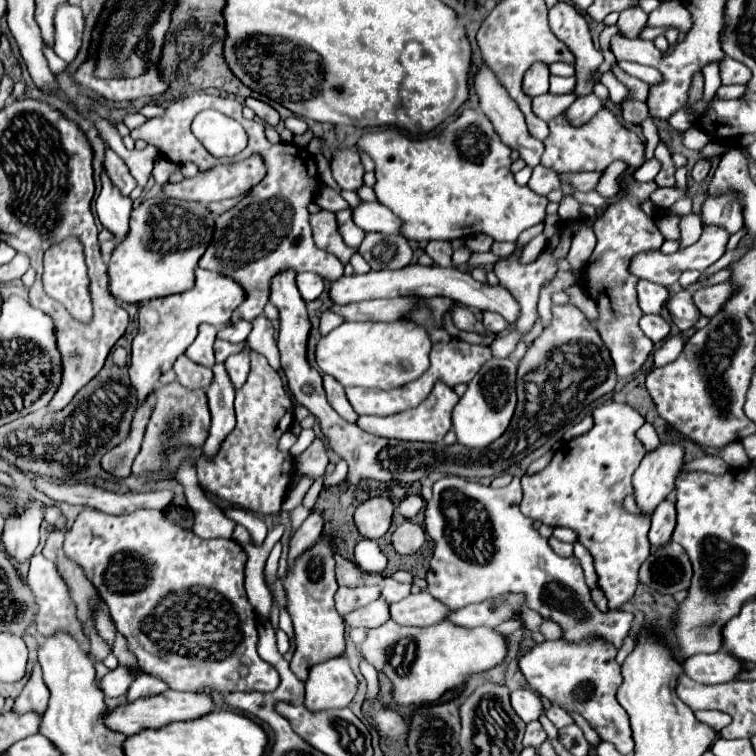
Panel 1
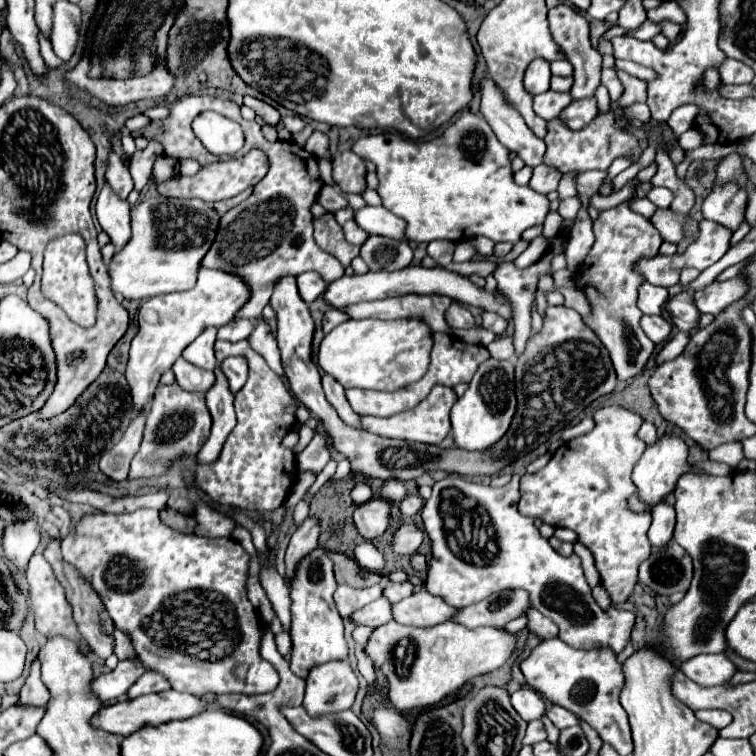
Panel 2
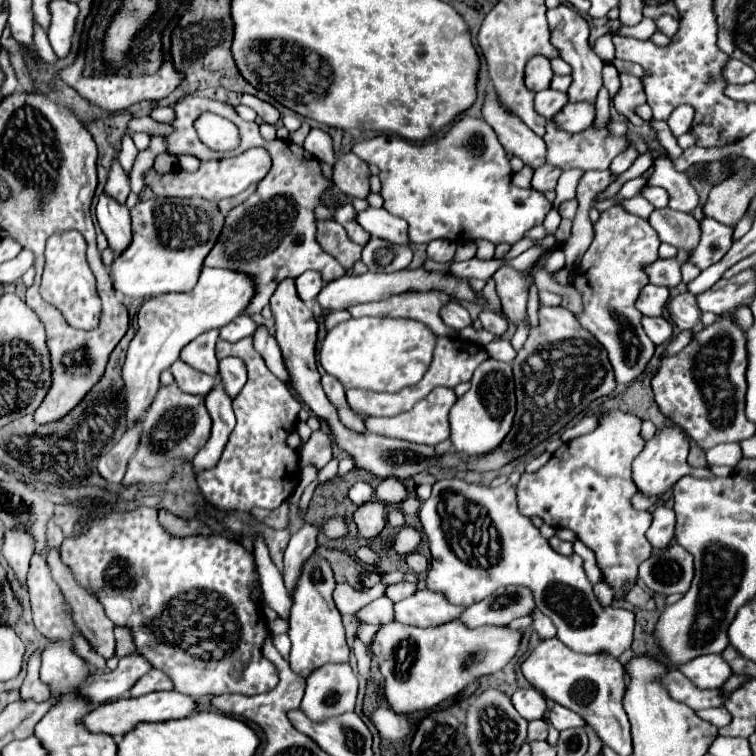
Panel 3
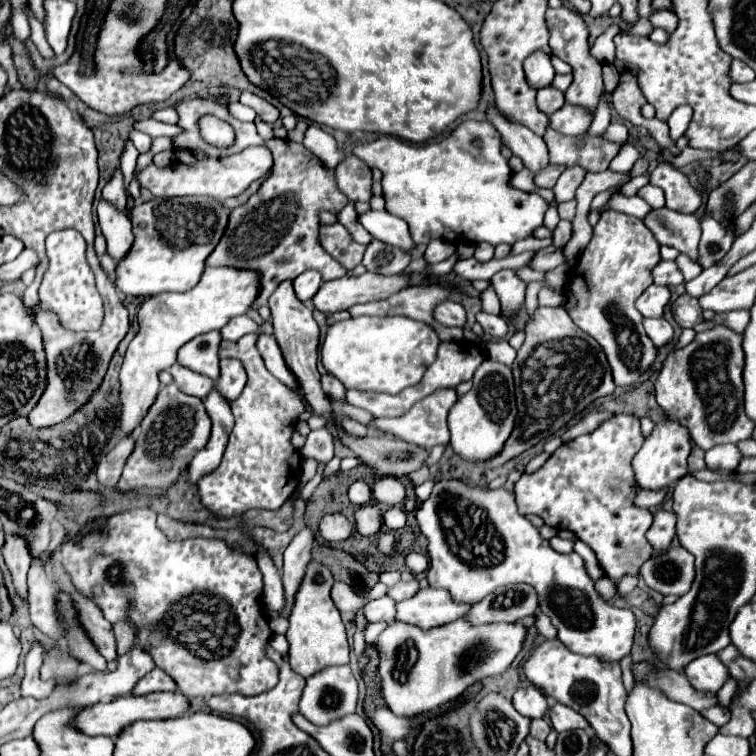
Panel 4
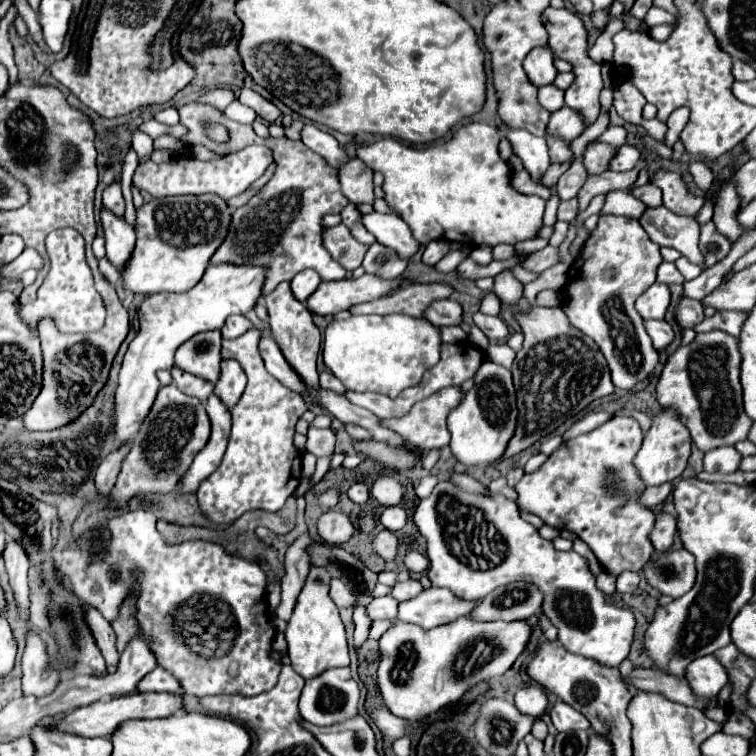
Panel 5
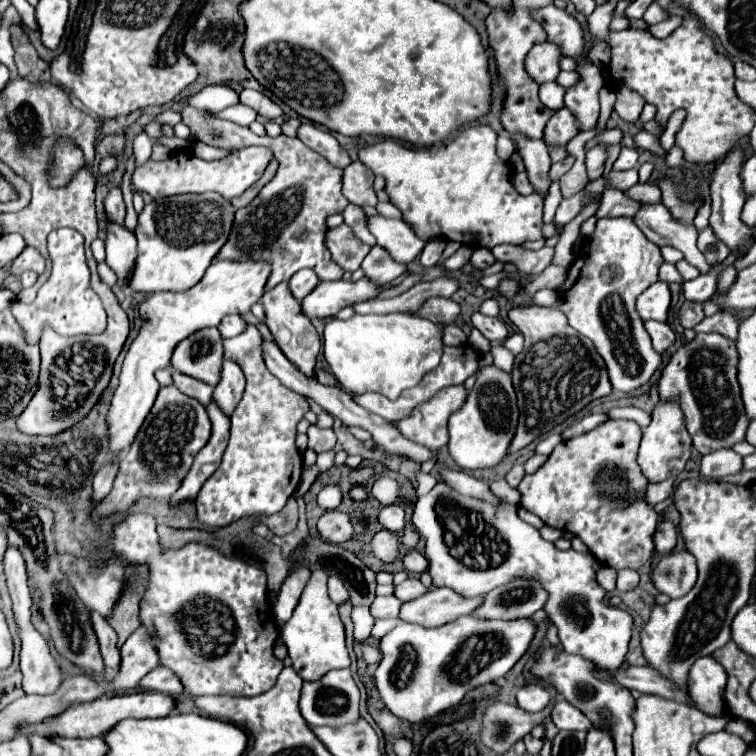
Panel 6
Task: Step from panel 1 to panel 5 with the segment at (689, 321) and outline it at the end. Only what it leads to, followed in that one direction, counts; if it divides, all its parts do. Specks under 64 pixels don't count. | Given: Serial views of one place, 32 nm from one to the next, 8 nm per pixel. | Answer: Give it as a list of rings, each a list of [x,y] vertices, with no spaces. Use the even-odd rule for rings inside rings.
[[[682,296],[676,304],[676,320],[682,328],[694,328],[696,324],[702,322],[704,314],[702,314],[702,304],[698,300],[692,300],[692,298],[686,298]]]

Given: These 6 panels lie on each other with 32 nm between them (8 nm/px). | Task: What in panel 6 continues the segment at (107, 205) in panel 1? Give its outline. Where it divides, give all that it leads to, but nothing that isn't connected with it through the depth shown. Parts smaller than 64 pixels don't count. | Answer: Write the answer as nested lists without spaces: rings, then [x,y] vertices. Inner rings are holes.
[[[106,216],[106,262],[118,274],[120,286],[126,288],[128,272],[136,258],[136,236],[124,224],[116,224]]]

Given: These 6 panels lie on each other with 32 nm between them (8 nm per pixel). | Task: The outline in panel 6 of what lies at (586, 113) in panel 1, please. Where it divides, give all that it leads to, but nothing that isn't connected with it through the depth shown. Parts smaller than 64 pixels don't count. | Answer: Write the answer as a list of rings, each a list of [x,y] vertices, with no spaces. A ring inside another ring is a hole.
[[[562,108],[562,110],[556,110],[554,116],[548,120],[546,130],[544,130],[544,140],[548,146],[552,144],[566,146],[578,132],[580,132],[580,124],[576,116],[572,116],[568,108]]]

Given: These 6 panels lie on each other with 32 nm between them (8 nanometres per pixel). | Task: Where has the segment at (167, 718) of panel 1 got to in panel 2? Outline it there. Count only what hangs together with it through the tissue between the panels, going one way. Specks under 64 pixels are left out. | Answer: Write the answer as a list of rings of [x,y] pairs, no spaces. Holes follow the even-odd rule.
[[[166,690],[166,692],[158,692],[158,694],[146,694],[146,696],[140,696],[136,700],[118,702],[114,706],[104,706],[94,716],[92,724],[96,728],[104,728],[104,730],[120,734],[120,736],[130,736],[132,732],[136,732],[142,726],[160,726],[160,724],[166,724],[172,720],[186,720],[186,718],[192,718],[192,716],[204,712],[206,708],[208,708],[208,702],[204,698],[176,692],[176,690]]]

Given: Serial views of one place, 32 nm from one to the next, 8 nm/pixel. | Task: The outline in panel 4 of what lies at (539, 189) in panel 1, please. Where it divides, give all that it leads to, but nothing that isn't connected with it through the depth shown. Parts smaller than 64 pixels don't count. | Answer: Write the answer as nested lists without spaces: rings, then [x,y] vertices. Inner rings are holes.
[[[548,164],[548,168],[542,168],[540,172],[536,172],[534,176],[534,184],[538,188],[554,188],[558,176],[564,172],[564,166],[554,166],[554,164]]]

